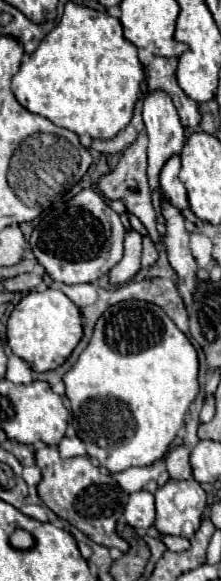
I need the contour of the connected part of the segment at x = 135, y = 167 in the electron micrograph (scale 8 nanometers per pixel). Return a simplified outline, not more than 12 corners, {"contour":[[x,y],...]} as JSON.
{"contour":[[147,135],[125,149],[117,167],[101,177],[107,199],[123,199],[147,227],[153,243],[155,209],[147,185]]}

